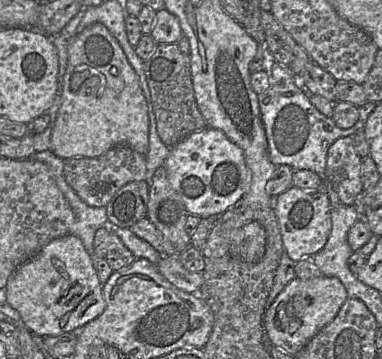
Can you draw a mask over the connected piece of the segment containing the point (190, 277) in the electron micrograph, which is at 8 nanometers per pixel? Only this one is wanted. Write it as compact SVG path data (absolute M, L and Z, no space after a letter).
M163 256L156 266L170 283L185 292L198 293L204 284L203 274L187 270L179 257Z

